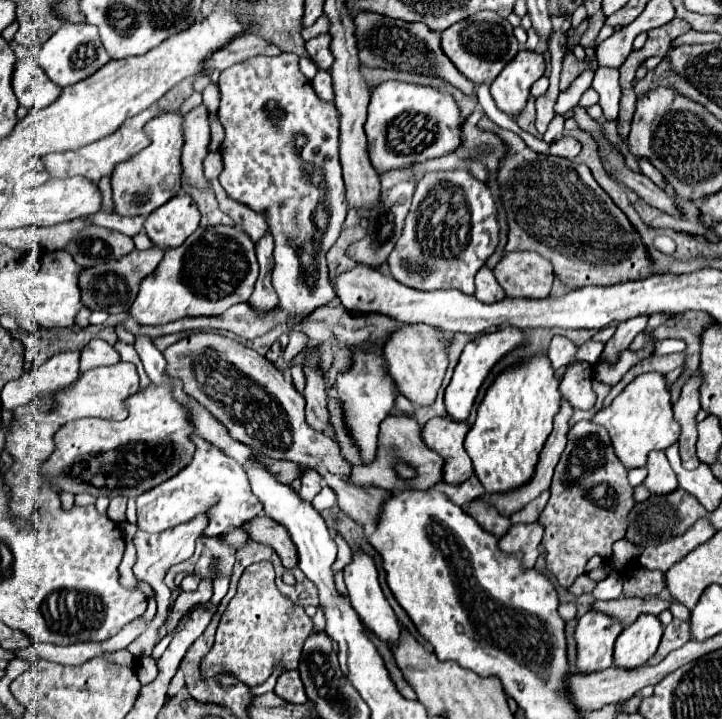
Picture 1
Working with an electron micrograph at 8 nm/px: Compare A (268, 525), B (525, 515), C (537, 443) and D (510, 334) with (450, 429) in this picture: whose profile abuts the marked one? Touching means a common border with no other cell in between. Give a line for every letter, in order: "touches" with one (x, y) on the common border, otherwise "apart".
A: apart
B: apart
C: touches (466, 450)
D: touches (454, 419)

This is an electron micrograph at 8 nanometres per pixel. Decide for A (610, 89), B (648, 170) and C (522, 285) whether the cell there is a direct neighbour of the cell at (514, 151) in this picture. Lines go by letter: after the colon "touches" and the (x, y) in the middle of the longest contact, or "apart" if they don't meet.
A: apart
B: apart
C: touches (538, 254)

